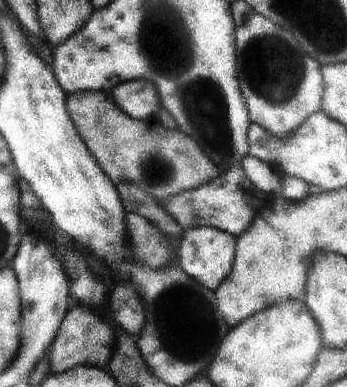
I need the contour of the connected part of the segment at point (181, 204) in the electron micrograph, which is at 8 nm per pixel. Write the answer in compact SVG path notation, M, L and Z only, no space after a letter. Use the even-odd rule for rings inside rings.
M235 166L214 177L207 184L165 198L160 206L173 217L183 231L186 228L209 226L241 236L255 217L255 209L249 205L249 191L251 191L251 183L244 169L242 166Z

